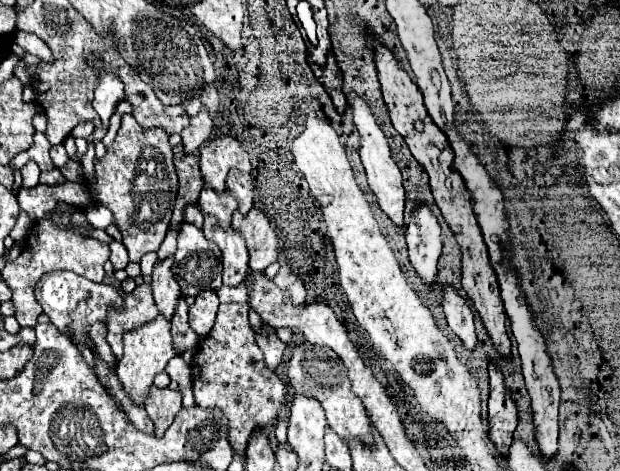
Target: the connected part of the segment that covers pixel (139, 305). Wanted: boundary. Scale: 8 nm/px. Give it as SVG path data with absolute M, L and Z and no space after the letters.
M140 284L132 294L124 294L120 310L110 310L106 318L106 340L118 360L122 360L122 334L154 320L154 316L158 316L158 308L148 284Z

